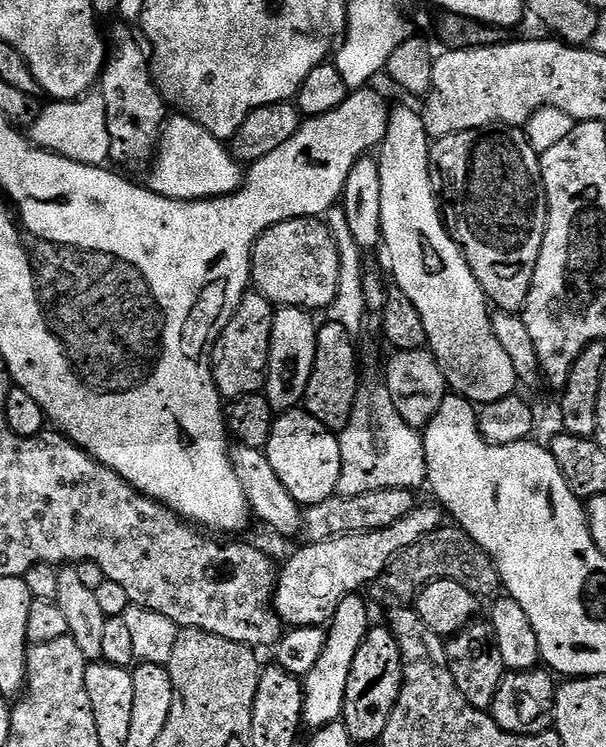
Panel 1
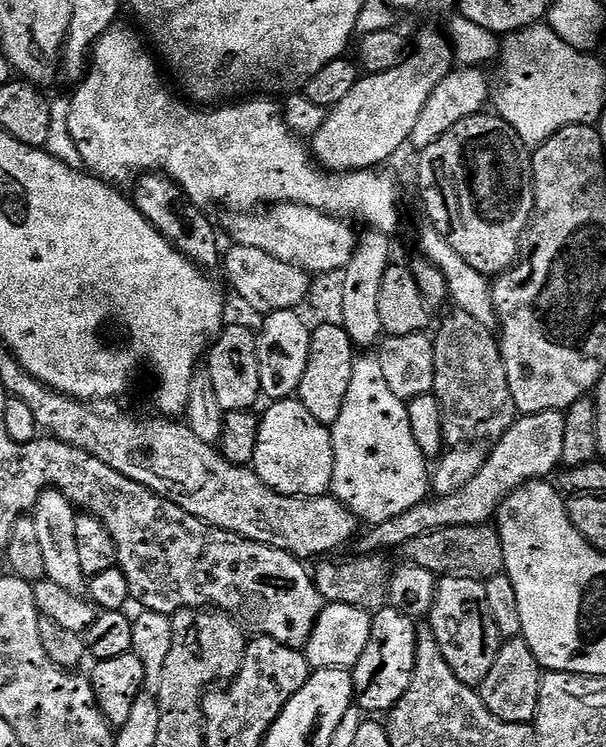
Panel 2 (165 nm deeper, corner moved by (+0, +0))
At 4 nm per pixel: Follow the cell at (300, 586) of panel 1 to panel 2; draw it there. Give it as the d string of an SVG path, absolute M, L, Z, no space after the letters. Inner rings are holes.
M563 412L520 416L516 423L508 427L504 437L495 441L488 461L484 463L482 470L478 470L478 474L474 474L474 478L470 478L466 487L449 496L424 499L405 513L369 527L368 536L359 537L359 551L364 554L376 554L381 551L379 548L400 550L406 542L410 542L410 538L418 538L427 532L450 526L478 526L489 523L495 517L501 502L511 492L518 490L529 480L548 478L552 471L555 473L561 467L562 442L565 435L566 422Z

